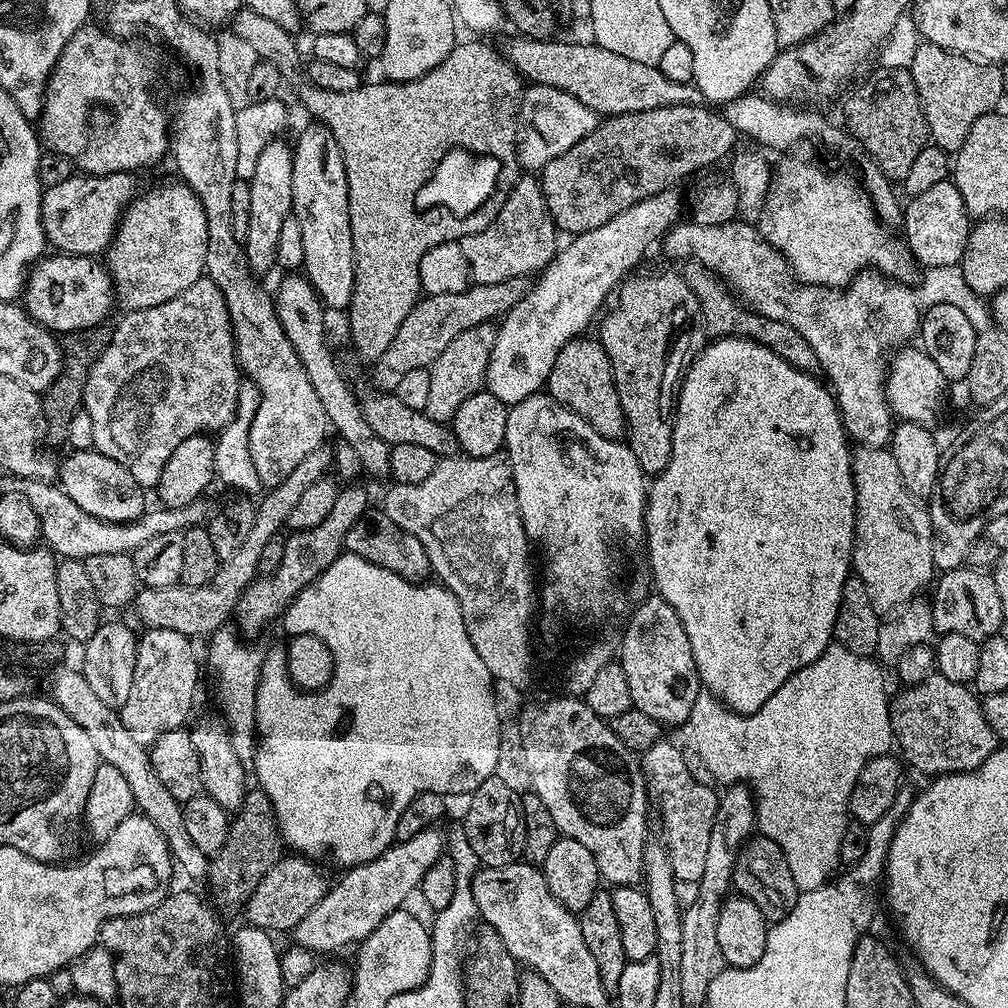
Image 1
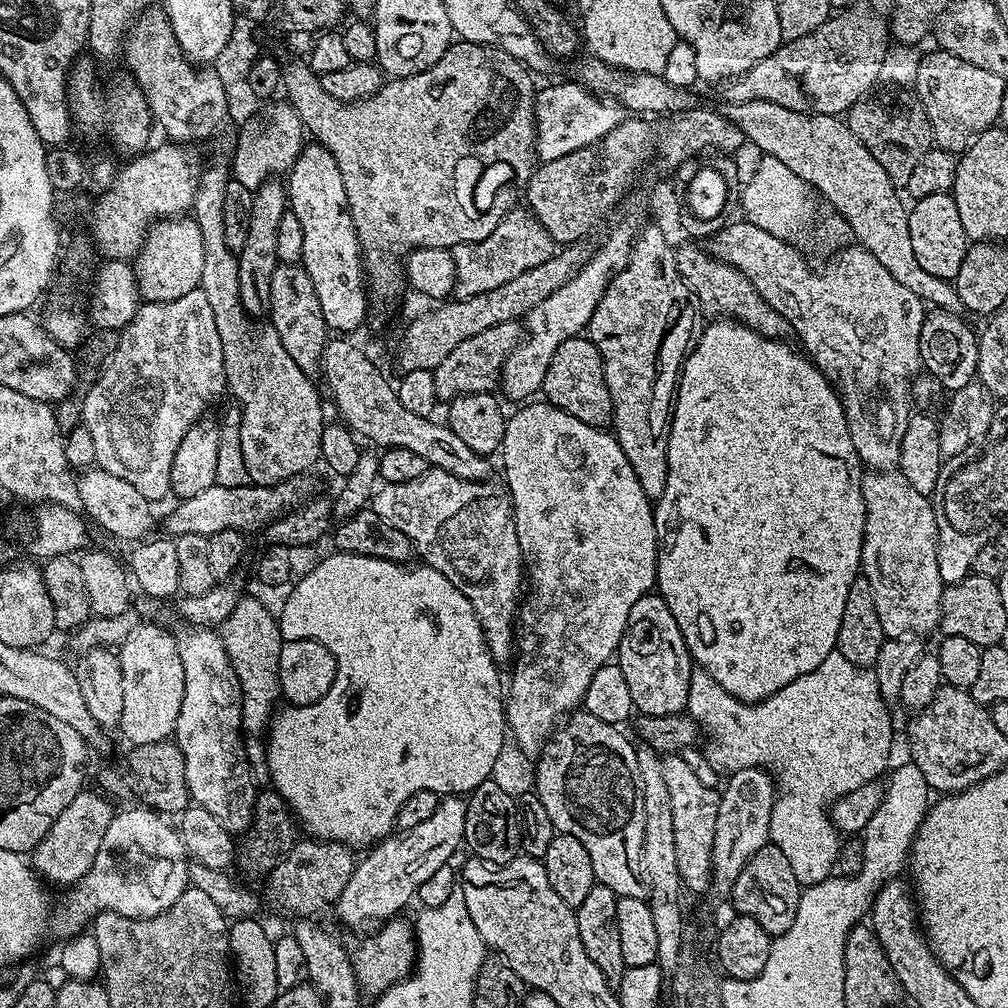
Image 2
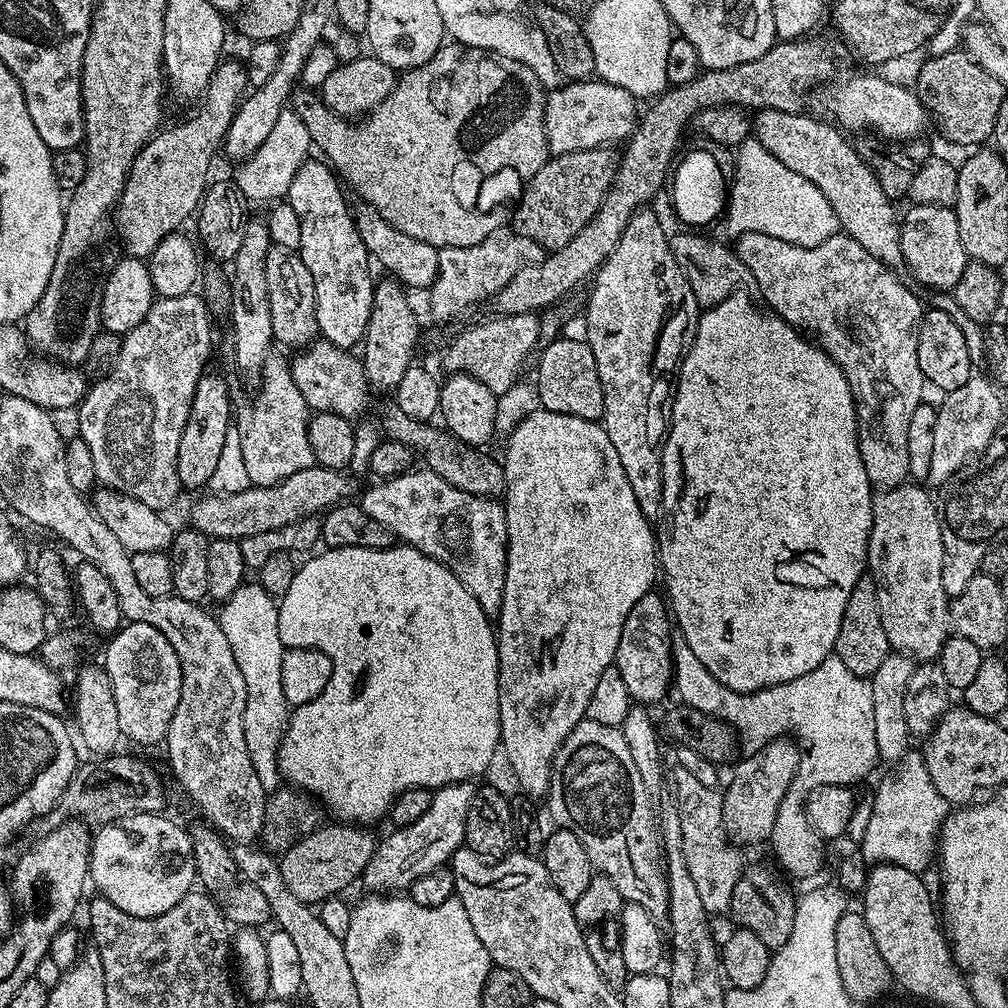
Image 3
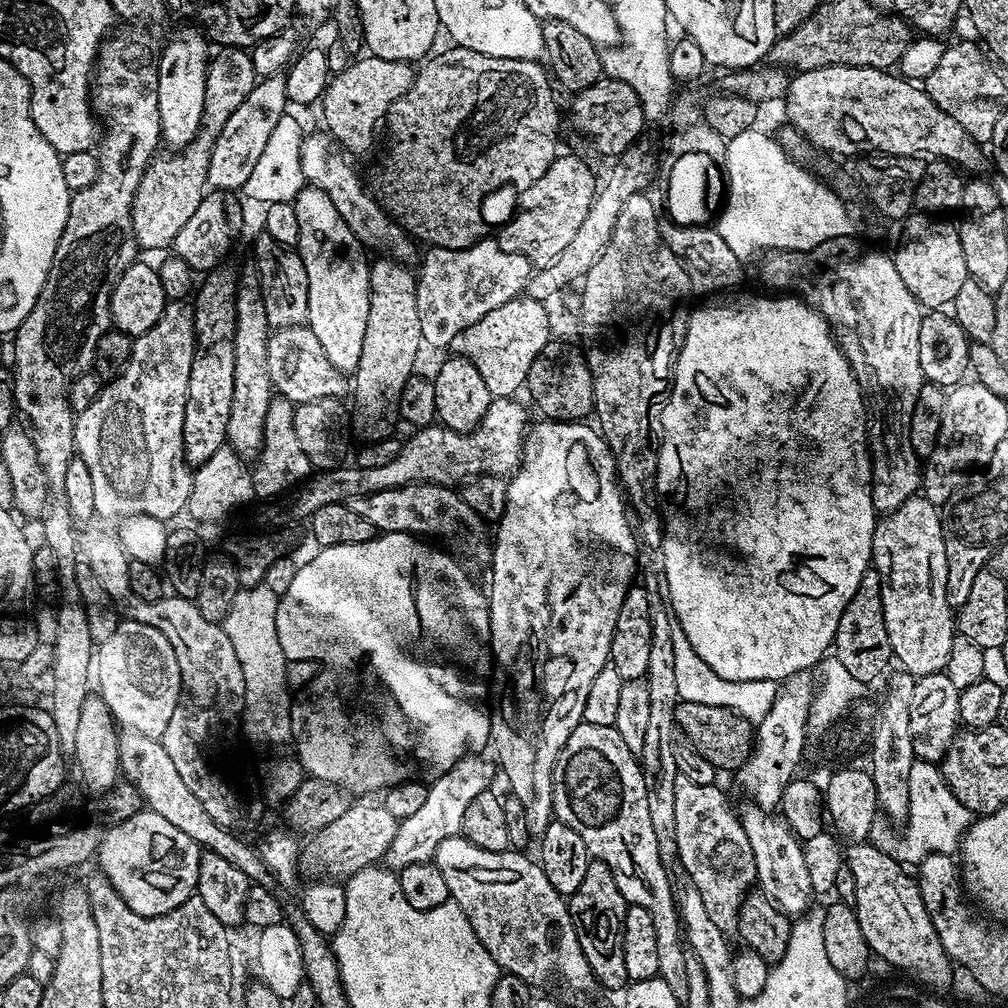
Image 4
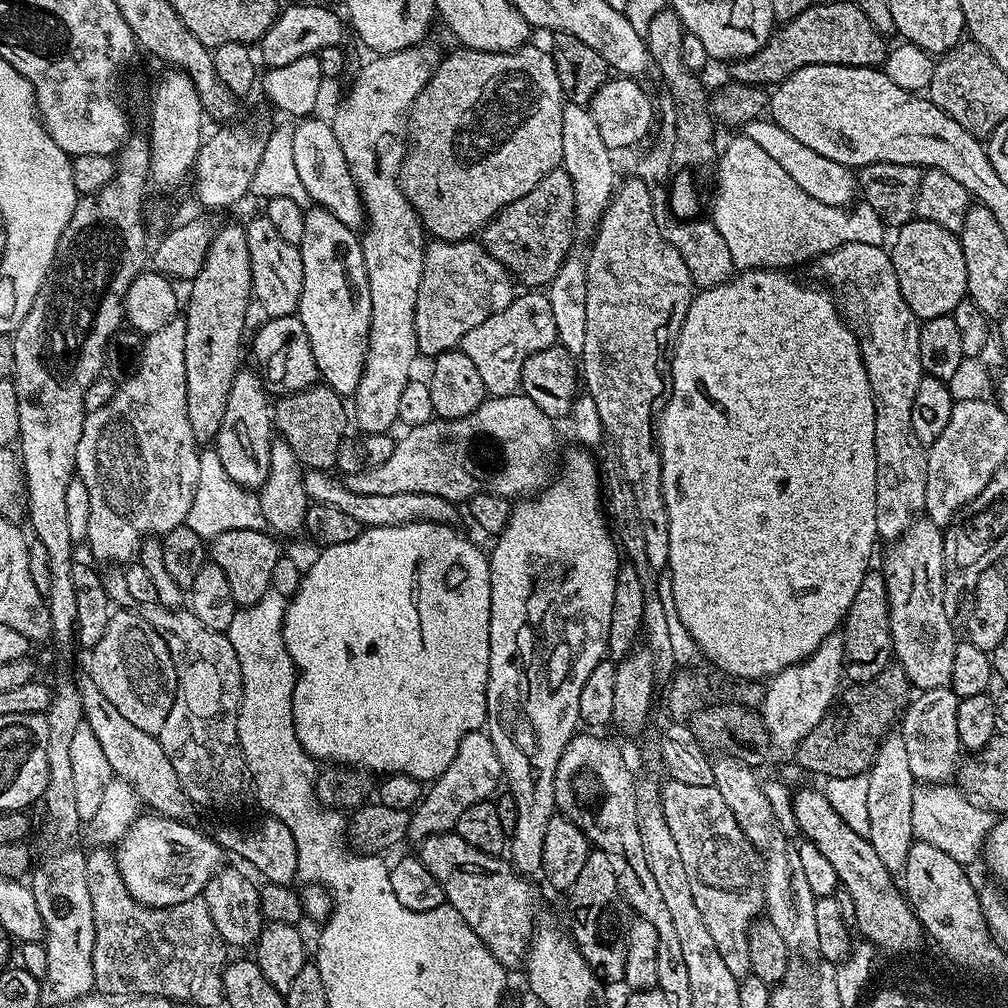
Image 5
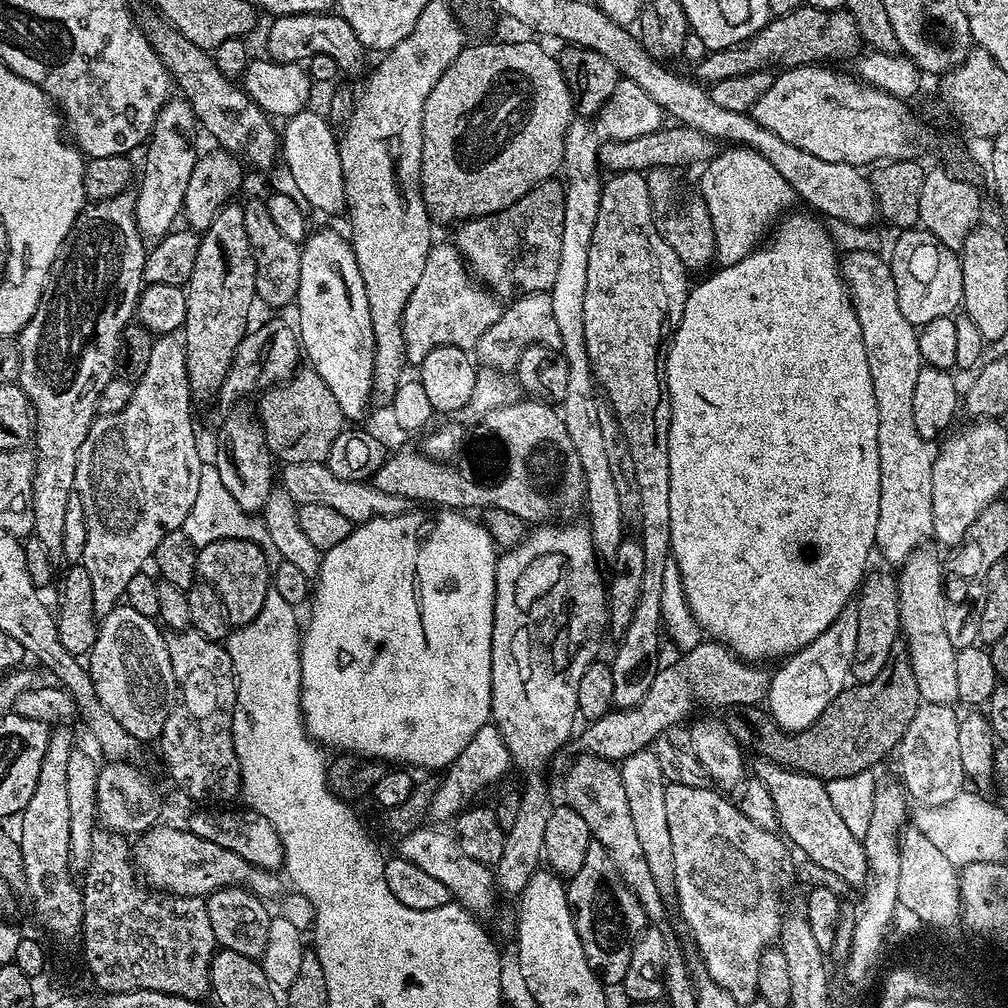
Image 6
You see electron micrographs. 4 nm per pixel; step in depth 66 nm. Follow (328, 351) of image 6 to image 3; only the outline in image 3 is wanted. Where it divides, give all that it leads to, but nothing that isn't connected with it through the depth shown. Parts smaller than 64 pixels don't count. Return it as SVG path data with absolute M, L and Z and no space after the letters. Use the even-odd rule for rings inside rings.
M308 158L290 183L286 195L286 202L294 206L298 214L298 223L302 225L302 242L298 253L306 269L314 280L314 294L317 295L317 326L319 335L329 340L339 348L355 349L364 339L364 331L368 328L370 314L372 313L372 293L374 291L374 279L372 280L372 268L370 257L362 238L356 229L356 217L353 209L348 209L344 201L341 181L337 173L323 159Z

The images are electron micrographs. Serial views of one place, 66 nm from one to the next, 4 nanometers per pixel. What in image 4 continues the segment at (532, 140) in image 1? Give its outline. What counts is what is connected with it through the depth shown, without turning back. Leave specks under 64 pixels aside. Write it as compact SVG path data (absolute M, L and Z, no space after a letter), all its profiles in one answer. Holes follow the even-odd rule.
M601 78L595 80L590 87L575 93L572 104L572 120L580 132L585 132L609 158L615 158L627 150L631 144L641 139L640 131L646 127L642 102L638 102L638 94L626 86L626 82L618 82Z

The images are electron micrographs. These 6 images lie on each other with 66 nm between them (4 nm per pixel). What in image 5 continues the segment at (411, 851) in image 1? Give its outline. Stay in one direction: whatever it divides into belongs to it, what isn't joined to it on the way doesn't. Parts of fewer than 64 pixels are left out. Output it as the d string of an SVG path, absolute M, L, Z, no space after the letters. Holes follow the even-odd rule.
M477 730L466 734L458 746L454 762L450 762L443 774L436 777L431 787L425 791L424 799L411 813L408 836L419 842L439 832L453 831L458 818L462 818L462 810L470 810L470 806L489 799L499 784L501 787L503 774L502 762L498 762L494 742L490 742L487 731Z

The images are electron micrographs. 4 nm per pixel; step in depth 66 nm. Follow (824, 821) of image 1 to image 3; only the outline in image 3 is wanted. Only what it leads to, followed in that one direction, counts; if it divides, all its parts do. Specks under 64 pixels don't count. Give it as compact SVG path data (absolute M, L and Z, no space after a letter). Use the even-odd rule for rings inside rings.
M679 634L672 638L672 671L674 673L674 692L677 692L679 703L690 706L694 710L702 710L702 714L710 714L714 718L724 720L736 731L739 743L744 744L749 753L758 751L776 737L791 734L802 749L800 767L792 780L788 792L778 806L777 818L774 822L770 845L785 870L794 876L812 876L820 868L824 860L822 838L808 825L804 813L804 802L809 792L814 788L825 790L837 786L853 786L863 776L872 772L872 767L878 764L878 738L874 734L874 698L871 683L865 677L846 670L846 665L835 654L827 656L810 674L802 674L802 678L794 678L785 684L763 688L757 692L735 692L730 686L722 686L702 662L698 662L698 654L690 650L686 638Z

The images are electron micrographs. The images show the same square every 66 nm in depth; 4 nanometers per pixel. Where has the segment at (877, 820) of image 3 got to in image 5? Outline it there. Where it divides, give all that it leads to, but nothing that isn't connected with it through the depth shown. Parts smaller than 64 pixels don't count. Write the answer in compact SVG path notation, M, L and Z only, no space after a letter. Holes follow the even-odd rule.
M929 783L917 787L914 794L913 837L917 841L932 843L962 865L971 866L976 859L981 859L993 823L991 811L985 810L951 783Z

